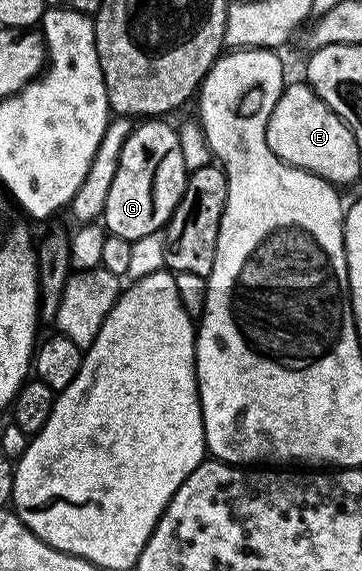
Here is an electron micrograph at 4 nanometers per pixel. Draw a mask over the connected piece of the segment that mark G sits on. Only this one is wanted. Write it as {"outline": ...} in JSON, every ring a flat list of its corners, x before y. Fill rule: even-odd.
{"outline":[[153,117,141,121,133,128,123,145,123,153,119,153,119,165,115,169,115,177,111,181,109,191,105,195,105,214,103,226,111,235,118,235,130,241,139,237,147,237,147,233,161,231,173,210,179,205,181,195,185,192,187,166,185,167,185,151,181,148,181,139,171,124]]}

